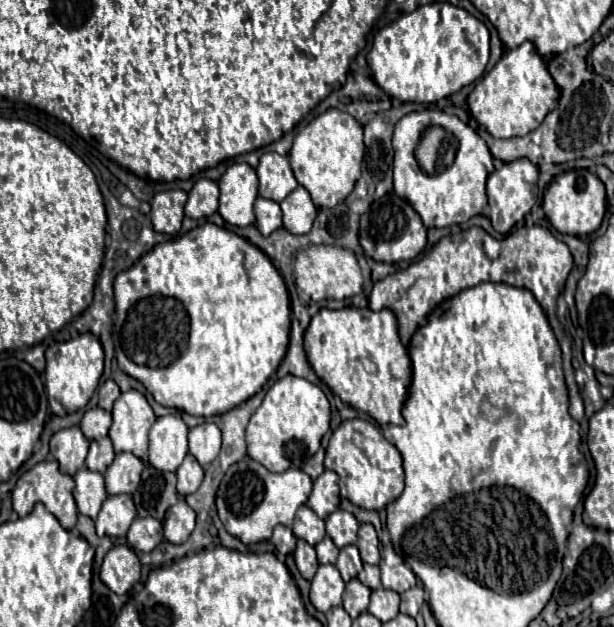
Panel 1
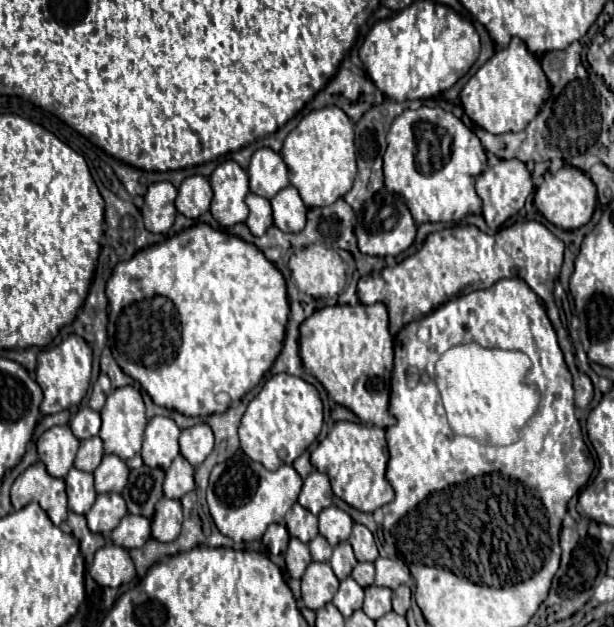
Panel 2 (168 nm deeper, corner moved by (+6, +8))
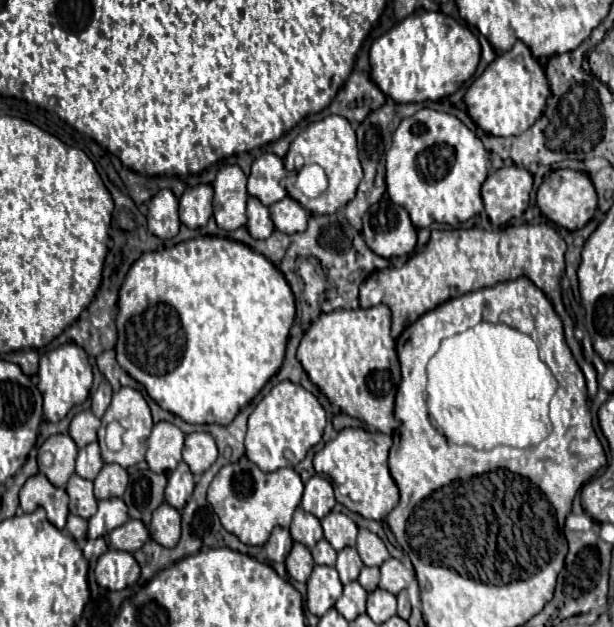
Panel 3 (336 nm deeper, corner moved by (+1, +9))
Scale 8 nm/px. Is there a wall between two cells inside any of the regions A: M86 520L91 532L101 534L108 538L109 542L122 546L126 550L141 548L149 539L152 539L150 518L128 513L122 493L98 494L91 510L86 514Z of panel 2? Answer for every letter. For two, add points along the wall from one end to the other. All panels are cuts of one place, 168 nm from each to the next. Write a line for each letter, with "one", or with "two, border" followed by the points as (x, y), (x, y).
A: two, border (127, 512), (112, 529), (108, 538)

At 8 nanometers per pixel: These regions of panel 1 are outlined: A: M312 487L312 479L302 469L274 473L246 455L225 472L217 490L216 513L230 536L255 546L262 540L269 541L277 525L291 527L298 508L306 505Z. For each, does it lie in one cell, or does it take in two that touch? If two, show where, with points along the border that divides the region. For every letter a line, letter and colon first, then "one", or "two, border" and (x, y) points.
A: one

